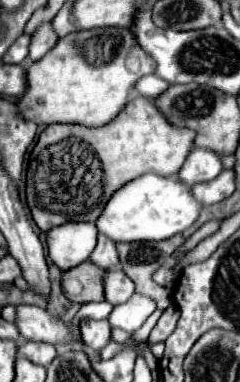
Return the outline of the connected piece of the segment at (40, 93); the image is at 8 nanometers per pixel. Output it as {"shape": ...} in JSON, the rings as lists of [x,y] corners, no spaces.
{"shape":[[[130,28],[80,30],[58,40],[58,44],[38,62],[28,66],[30,92],[18,106],[24,118],[36,124],[82,124],[102,126],[112,122],[130,100],[130,92],[142,76],[154,74],[156,62],[138,44]]]}

